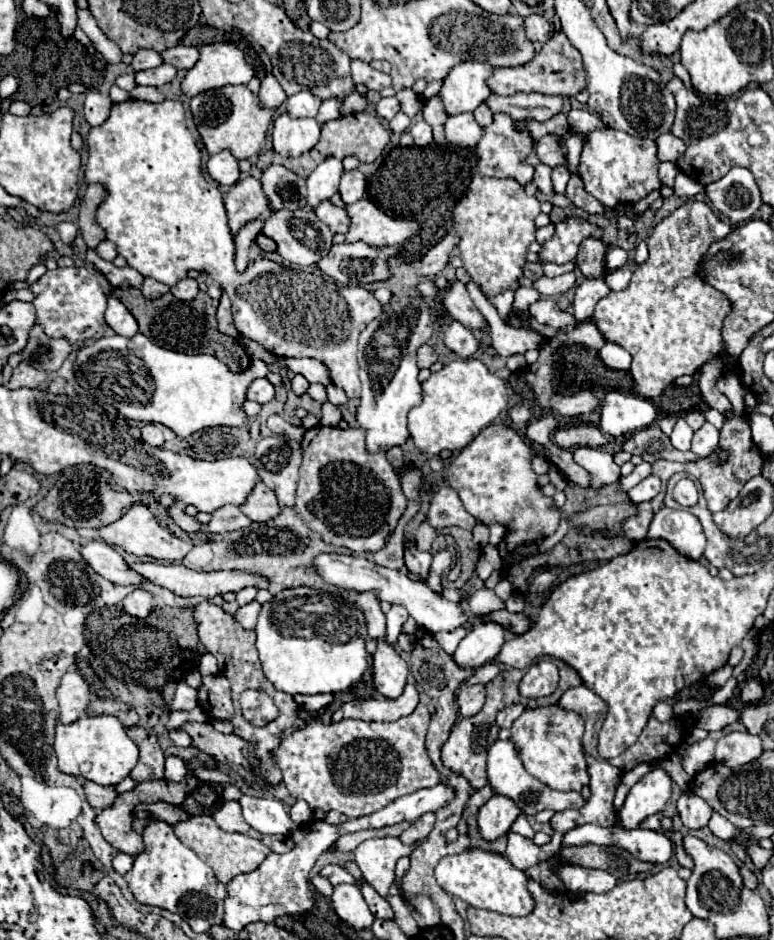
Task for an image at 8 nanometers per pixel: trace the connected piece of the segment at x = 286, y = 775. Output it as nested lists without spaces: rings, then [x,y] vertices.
[[[423,704],[395,722],[341,720],[323,724],[319,718],[311,718],[303,728],[283,736],[273,756],[293,798],[305,800],[311,810],[319,808],[325,814],[337,810],[349,818],[361,818],[385,808],[401,794],[439,784],[439,774],[425,750],[429,720],[431,714]]]

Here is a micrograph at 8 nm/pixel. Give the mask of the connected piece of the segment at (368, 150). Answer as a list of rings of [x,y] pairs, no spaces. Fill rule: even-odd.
[[[365,112],[359,114],[351,114],[351,116],[343,116],[331,122],[325,122],[321,128],[321,138],[317,142],[317,146],[309,152],[311,156],[307,156],[307,160],[303,158],[299,162],[299,168],[303,168],[303,178],[307,176],[307,172],[315,166],[319,166],[325,158],[335,156],[339,160],[343,160],[345,156],[355,156],[359,162],[375,162],[375,158],[383,152],[383,148],[389,142],[389,130],[383,128],[383,124],[379,122],[377,116],[369,116]],[[307,168],[307,170],[305,170]]]

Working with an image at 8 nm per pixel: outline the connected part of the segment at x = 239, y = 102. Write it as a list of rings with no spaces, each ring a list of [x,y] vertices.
[[[223,86],[217,90],[197,94],[191,100],[189,108],[207,152],[213,156],[221,150],[229,150],[237,160],[259,154],[259,150],[265,144],[265,132],[275,114],[275,110],[261,108],[257,96],[251,94],[247,86]]]

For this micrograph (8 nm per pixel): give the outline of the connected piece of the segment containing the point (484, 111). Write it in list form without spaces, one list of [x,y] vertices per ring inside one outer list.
[[[487,104],[477,106],[475,112],[473,112],[473,116],[475,116],[475,120],[477,120],[479,126],[487,126],[487,124],[491,124],[491,120],[493,120],[493,114],[491,114],[491,110],[487,108]]]

